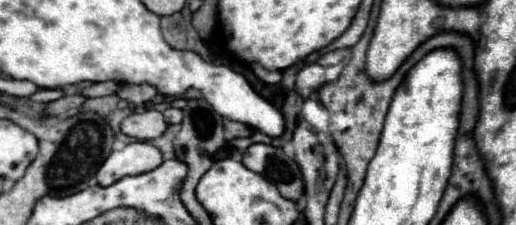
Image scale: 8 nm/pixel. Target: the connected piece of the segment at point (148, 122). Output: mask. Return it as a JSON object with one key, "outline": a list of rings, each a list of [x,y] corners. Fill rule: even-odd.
{"outline":[[[145,110],[131,114],[121,122],[121,132],[135,140],[155,140],[167,132],[167,122],[159,110]]]}

